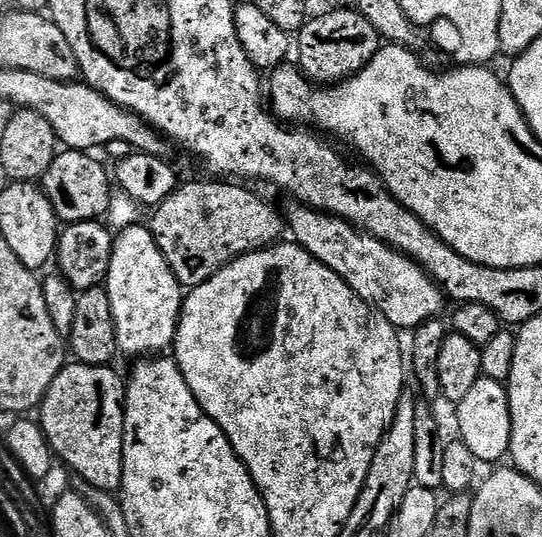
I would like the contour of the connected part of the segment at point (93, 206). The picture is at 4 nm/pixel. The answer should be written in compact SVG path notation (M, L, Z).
M59 150L58 156L48 165L48 173L44 173L40 186L52 201L54 212L63 224L88 223L98 221L109 212L112 190L112 175L102 168L102 163L93 154L85 151Z

